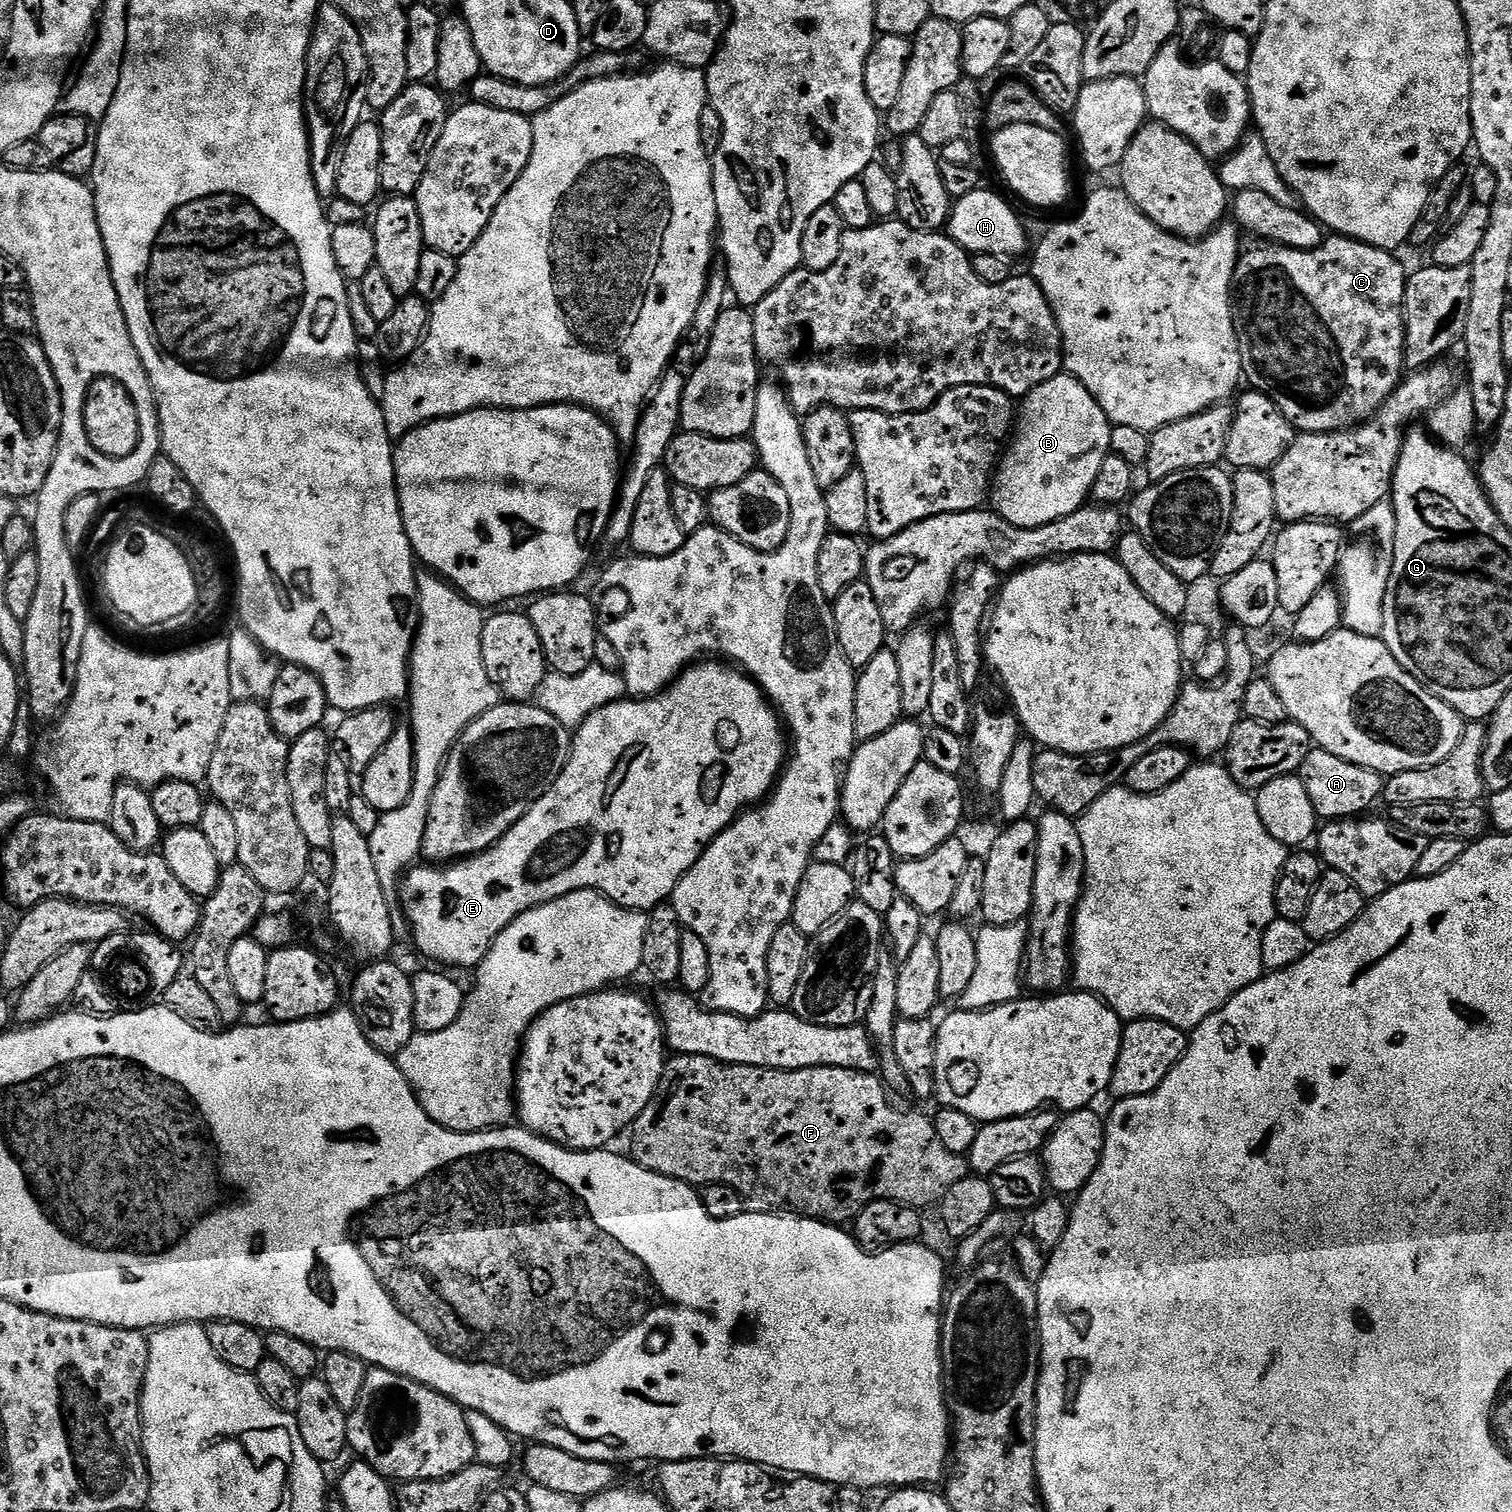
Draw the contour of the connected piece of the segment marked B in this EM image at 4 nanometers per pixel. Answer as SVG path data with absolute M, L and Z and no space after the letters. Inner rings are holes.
M1061 374L1050 378L1050 382L1042 382L1019 401L1010 443L994 472L990 489L991 507L1006 522L1023 528L1046 526L1085 507L1092 494L1094 478L1098 478L1098 469L1112 451L1110 434L1113 427L1112 421L1108 419L1102 406L1098 406L1090 390L1086 390L1086 386L1082 386L1082 382L1078 382L1073 376Z

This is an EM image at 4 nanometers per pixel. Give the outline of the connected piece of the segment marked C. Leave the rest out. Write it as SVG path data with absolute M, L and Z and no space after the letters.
M1329 235L1325 240L1310 250L1287 248L1281 244L1260 242L1257 248L1245 247L1240 253L1240 260L1232 279L1232 317L1236 327L1236 337L1242 358L1243 379L1248 380L1255 391L1266 394L1282 414L1292 423L1297 433L1301 432L1342 432L1367 423L1375 416L1387 400L1392 397L1400 381L1405 379L1406 365L1406 322L1404 321L1404 303L1409 273L1404 272L1400 260L1387 248L1375 248L1361 240L1351 240L1349 236Z

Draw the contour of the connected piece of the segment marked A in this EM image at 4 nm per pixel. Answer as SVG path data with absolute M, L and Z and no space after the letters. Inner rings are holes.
M1317 747L1306 754L1306 762L1302 762L1298 775L1302 786L1306 786L1306 794L1310 794L1310 803L1314 805L1317 817L1324 822L1363 817L1367 813L1364 811L1376 799L1379 801L1383 797L1386 783L1381 773L1346 762L1346 758L1338 758L1338 754L1330 754Z

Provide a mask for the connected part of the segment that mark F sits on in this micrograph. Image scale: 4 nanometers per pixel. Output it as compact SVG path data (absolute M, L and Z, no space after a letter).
M673 1055L665 1063L664 1076L656 1088L656 1095L642 1110L639 1118L630 1126L632 1132L631 1159L659 1176L669 1176L671 1180L681 1180L683 1184L703 1186L706 1184L725 1184L744 1199L744 1207L749 1212L775 1212L803 1216L806 1220L822 1220L826 1224L844 1226L855 1221L856 1216L870 1206L870 1202L893 1200L899 1204L908 1204L917 1210L925 1210L939 1205L950 1186L962 1182L970 1174L967 1159L958 1154L950 1154L936 1133L935 1123L928 1120L916 1108L903 1108L895 1104L893 1093L884 1085L879 1075L858 1070L841 1068L807 1068L806 1070L774 1070L773 1068L755 1068L737 1064L720 1064L705 1056Z

